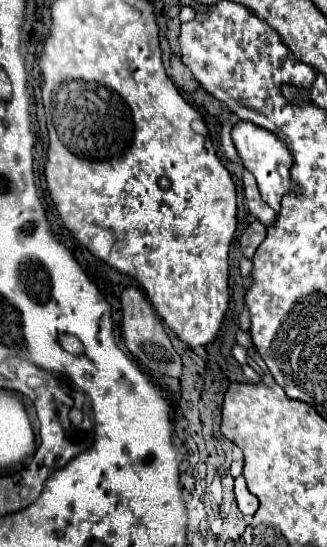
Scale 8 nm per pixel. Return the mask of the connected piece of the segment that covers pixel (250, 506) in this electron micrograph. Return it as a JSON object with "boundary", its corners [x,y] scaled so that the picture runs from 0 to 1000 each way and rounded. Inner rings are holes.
{"boundary":[[[731,870],[719,874],[719,910],[725,910],[725,925],[737,932],[737,940],[749,943],[774,943],[792,929],[792,914],[786,907],[774,907],[761,896],[755,896],[755,885],[749,885],[749,874]]]}

